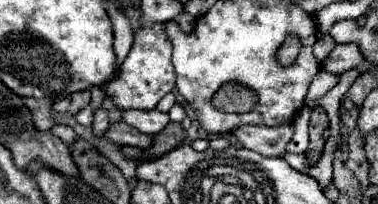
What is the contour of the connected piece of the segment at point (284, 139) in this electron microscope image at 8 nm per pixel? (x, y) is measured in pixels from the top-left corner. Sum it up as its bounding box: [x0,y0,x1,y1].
[234,125,294,157]

